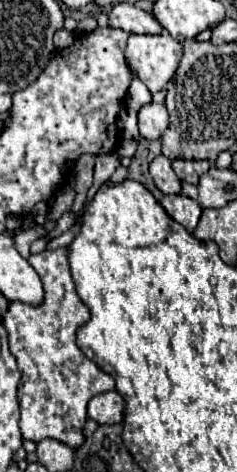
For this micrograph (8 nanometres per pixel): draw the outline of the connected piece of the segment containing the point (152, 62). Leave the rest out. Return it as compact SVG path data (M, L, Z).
M167 32L131 34L125 48L127 62L153 94L167 88L167 82L175 76L181 56L183 44Z

